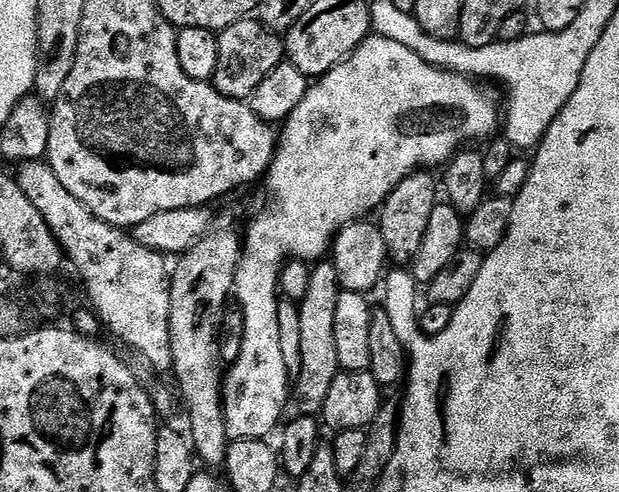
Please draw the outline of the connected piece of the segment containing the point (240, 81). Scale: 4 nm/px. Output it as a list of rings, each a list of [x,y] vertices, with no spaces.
[[[258,18],[239,20],[234,25],[224,28],[217,35],[217,40],[218,69],[213,76],[212,85],[220,94],[231,100],[251,99],[259,83],[286,58],[283,37],[265,27],[263,21]]]

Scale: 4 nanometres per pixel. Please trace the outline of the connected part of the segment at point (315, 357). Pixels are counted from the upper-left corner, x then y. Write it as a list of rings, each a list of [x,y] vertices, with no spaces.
[[[320,262],[312,268],[306,298],[298,303],[302,318],[302,370],[294,377],[294,404],[306,416],[319,417],[323,413],[330,386],[342,371],[338,362],[338,346],[334,343],[334,317],[341,291],[336,267],[331,262]]]

